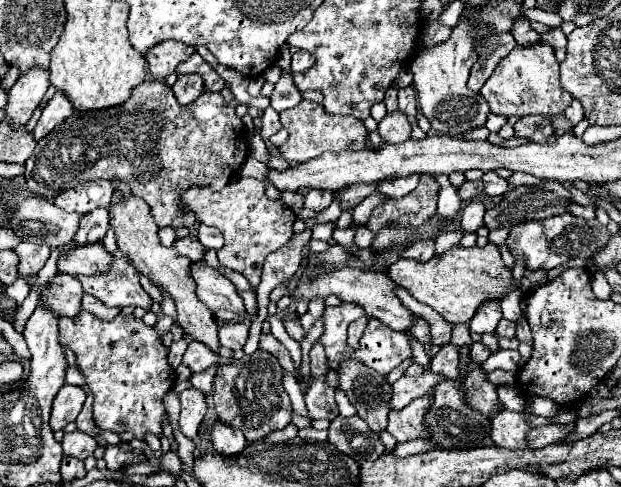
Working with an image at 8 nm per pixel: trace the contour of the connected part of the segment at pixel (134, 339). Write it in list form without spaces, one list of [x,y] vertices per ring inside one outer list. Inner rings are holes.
[[[81,310],[77,316],[59,318],[59,340],[63,346],[71,348],[77,356],[77,364],[81,372],[85,374],[87,386],[91,388],[95,400],[93,400],[93,420],[99,428],[109,430],[109,432],[133,432],[137,438],[145,436],[147,432],[153,432],[161,436],[161,422],[165,418],[165,406],[163,406],[163,396],[173,388],[177,374],[167,362],[169,348],[163,346],[161,336],[157,334],[155,328],[145,326],[143,320],[135,318],[133,314],[129,316],[117,316],[115,320],[101,320],[93,316],[87,310]]]

